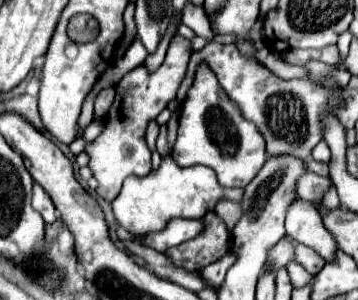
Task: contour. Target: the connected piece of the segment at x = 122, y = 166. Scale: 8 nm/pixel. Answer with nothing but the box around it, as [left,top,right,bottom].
[85,34,191,202]

